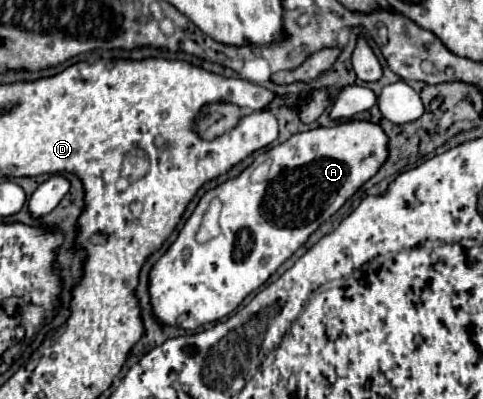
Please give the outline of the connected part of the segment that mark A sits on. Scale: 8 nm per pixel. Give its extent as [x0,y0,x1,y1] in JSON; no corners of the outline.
[150,120,388,330]

